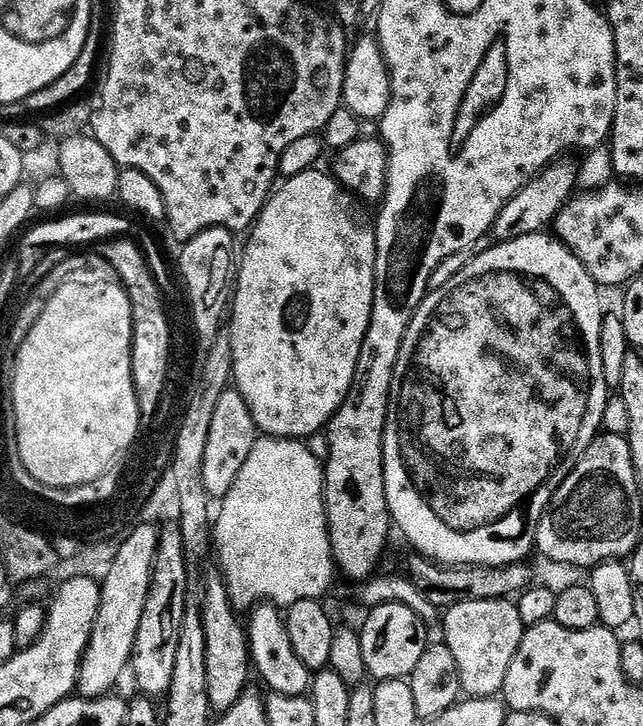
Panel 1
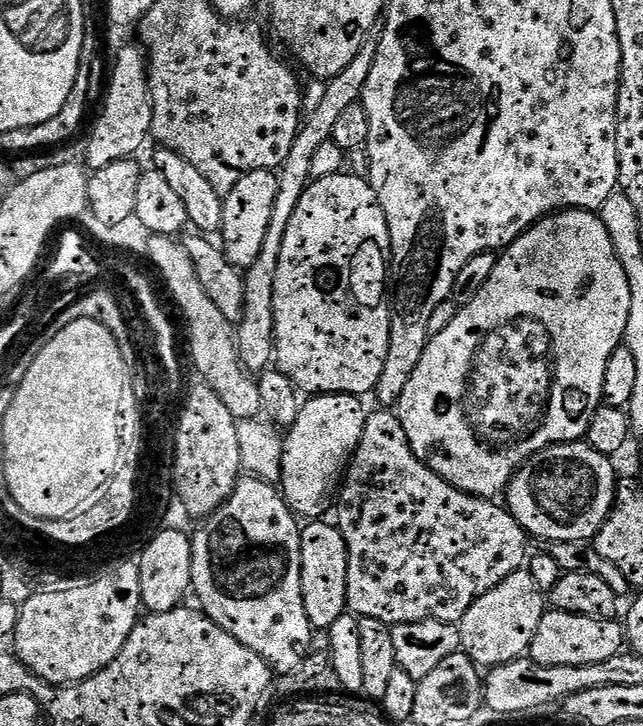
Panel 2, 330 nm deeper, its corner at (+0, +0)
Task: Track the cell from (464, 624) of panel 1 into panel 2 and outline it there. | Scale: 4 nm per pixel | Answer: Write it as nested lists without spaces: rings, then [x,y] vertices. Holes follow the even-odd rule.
[[[521,570],[510,574],[498,586],[494,586],[494,590],[479,596],[460,619],[461,649],[484,670],[527,657],[538,630],[538,622],[542,622],[545,611],[545,597],[530,573]]]

